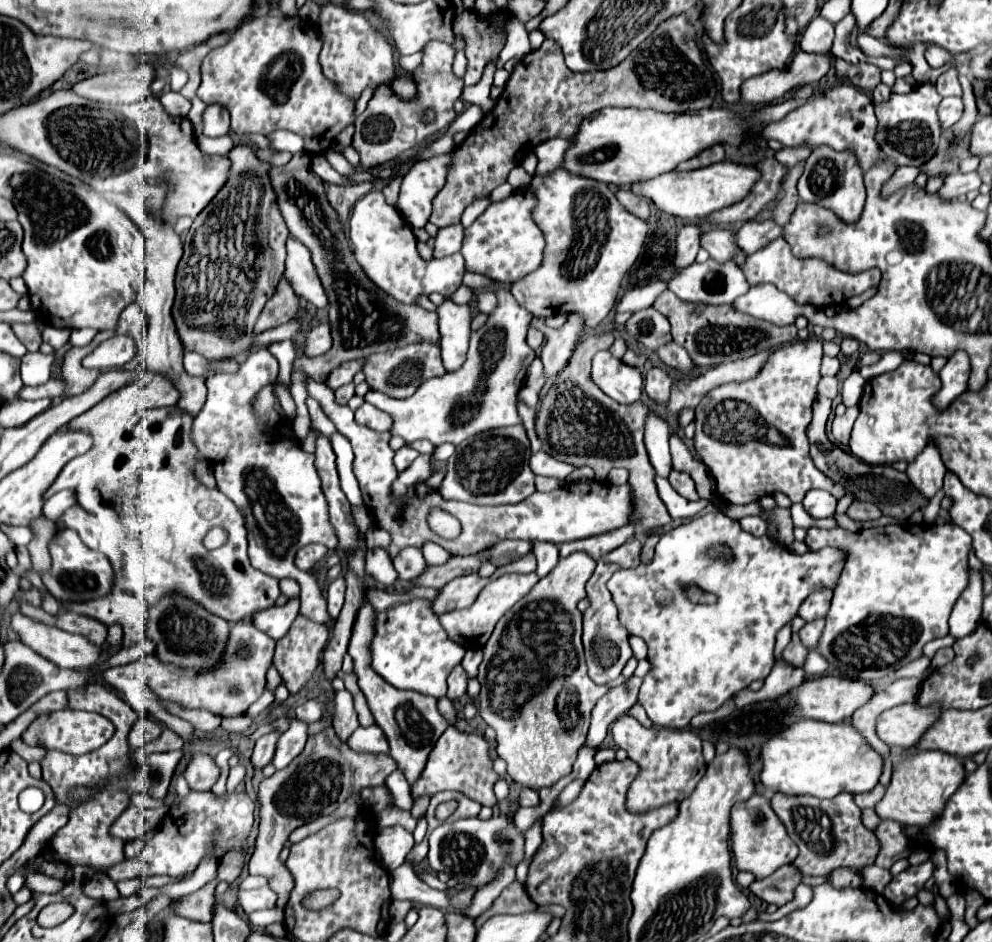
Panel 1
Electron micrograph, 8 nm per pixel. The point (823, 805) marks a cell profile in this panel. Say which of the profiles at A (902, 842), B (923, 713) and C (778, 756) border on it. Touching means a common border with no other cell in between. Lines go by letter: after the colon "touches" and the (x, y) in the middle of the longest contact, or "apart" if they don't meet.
A: touches (878, 845)
B: apart
C: touches (812, 796)

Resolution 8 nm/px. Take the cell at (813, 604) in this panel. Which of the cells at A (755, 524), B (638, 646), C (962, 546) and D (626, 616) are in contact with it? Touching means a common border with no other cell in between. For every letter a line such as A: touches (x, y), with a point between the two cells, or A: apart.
A: apart
B: apart
C: touches (830, 603)
D: touches (811, 594)

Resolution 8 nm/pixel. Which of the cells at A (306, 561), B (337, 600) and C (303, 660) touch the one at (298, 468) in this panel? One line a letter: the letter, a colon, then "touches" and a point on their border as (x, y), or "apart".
A: touches (301, 548)
B: touches (326, 607)
C: touches (311, 620)

